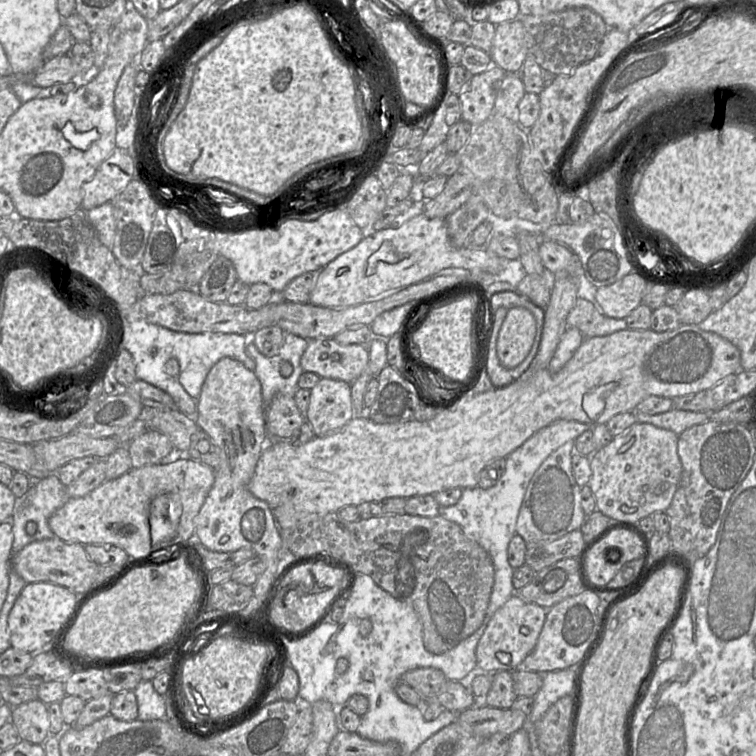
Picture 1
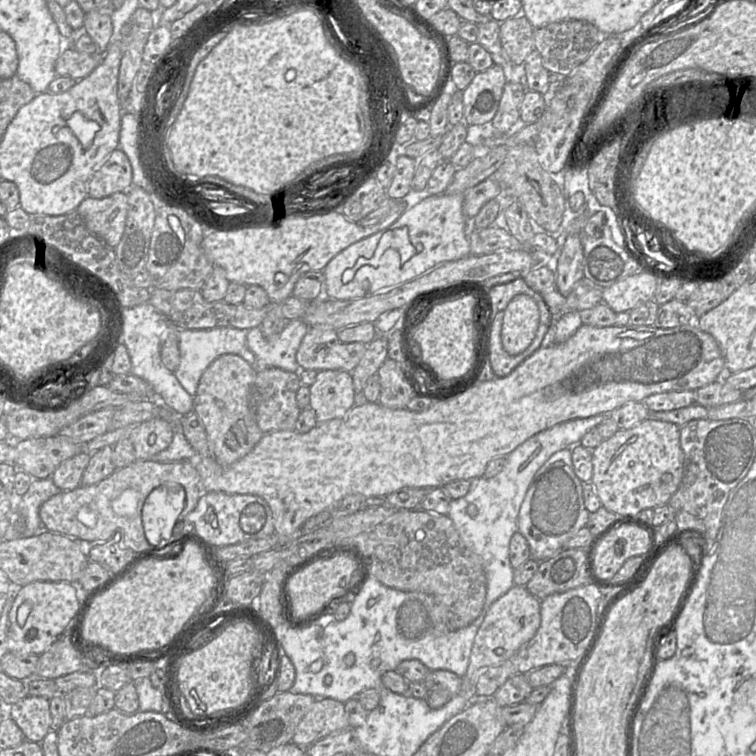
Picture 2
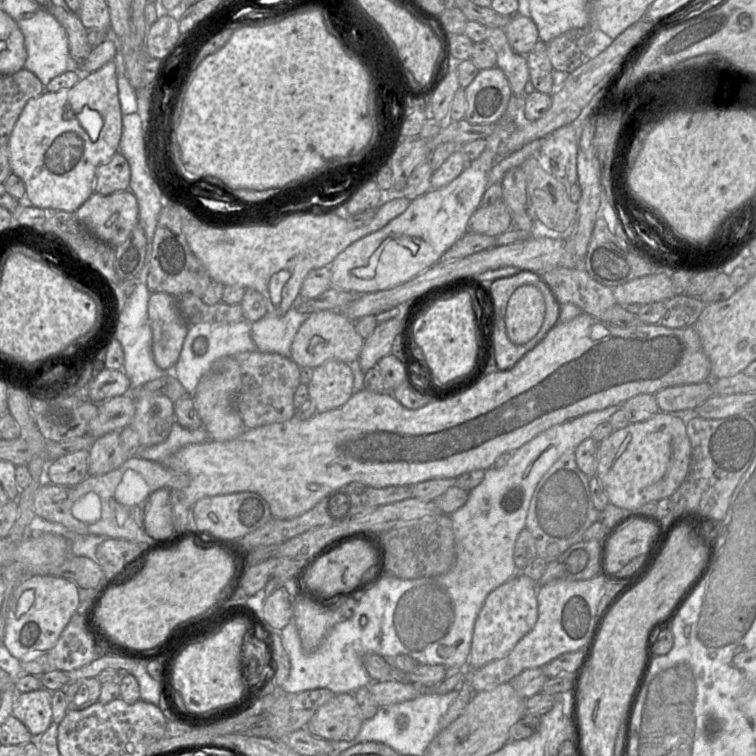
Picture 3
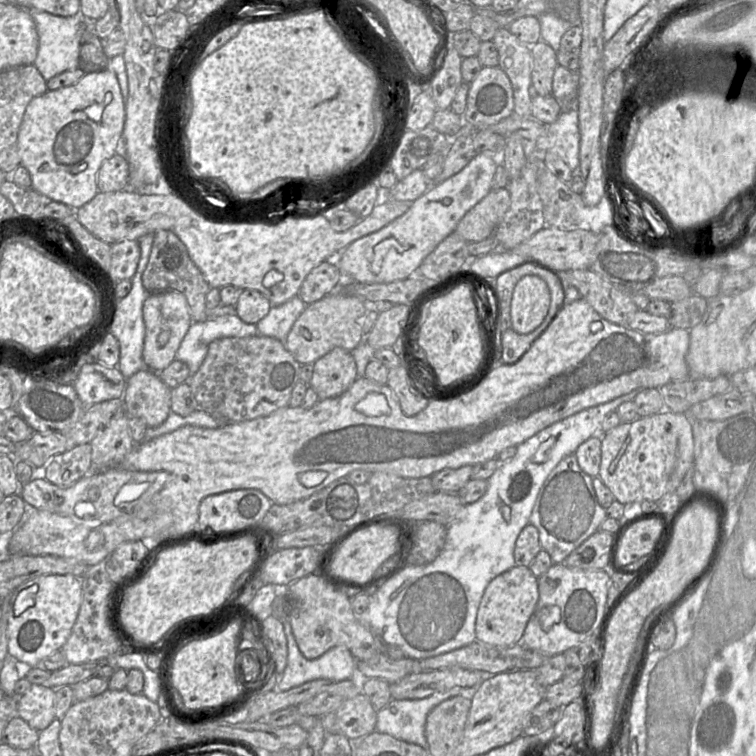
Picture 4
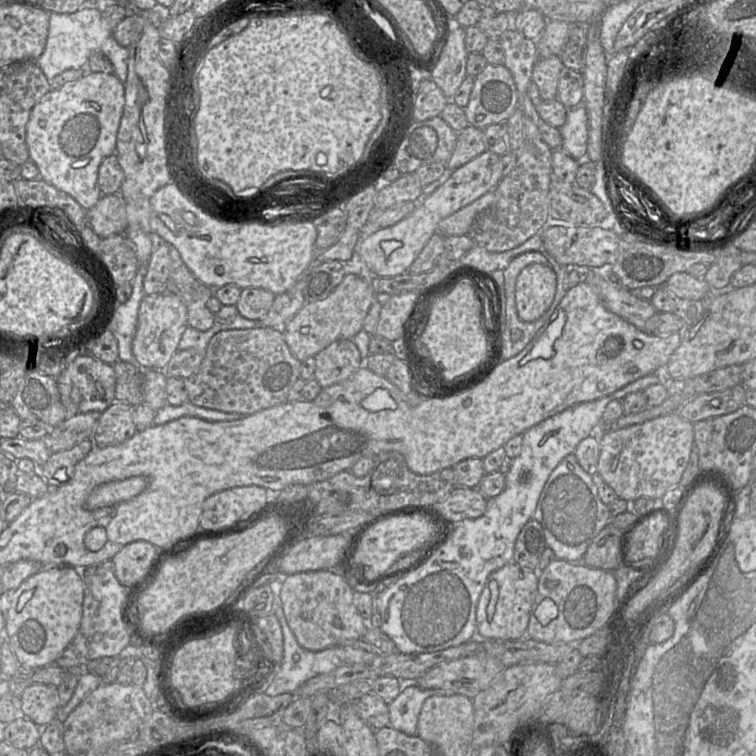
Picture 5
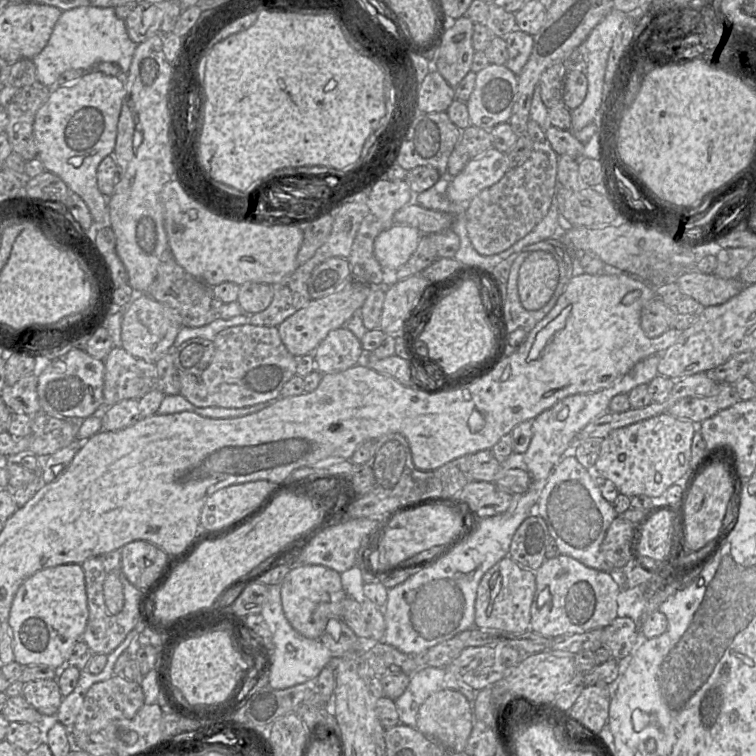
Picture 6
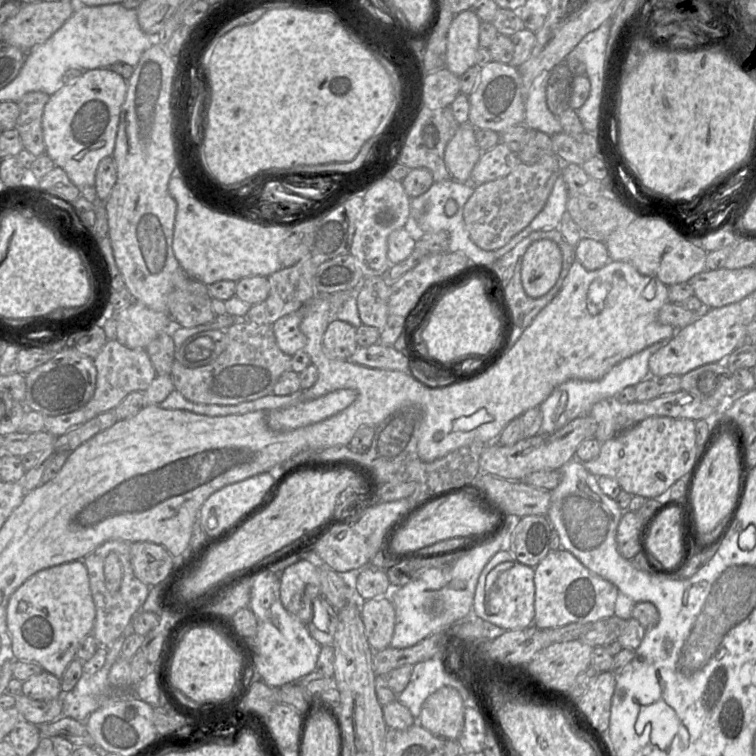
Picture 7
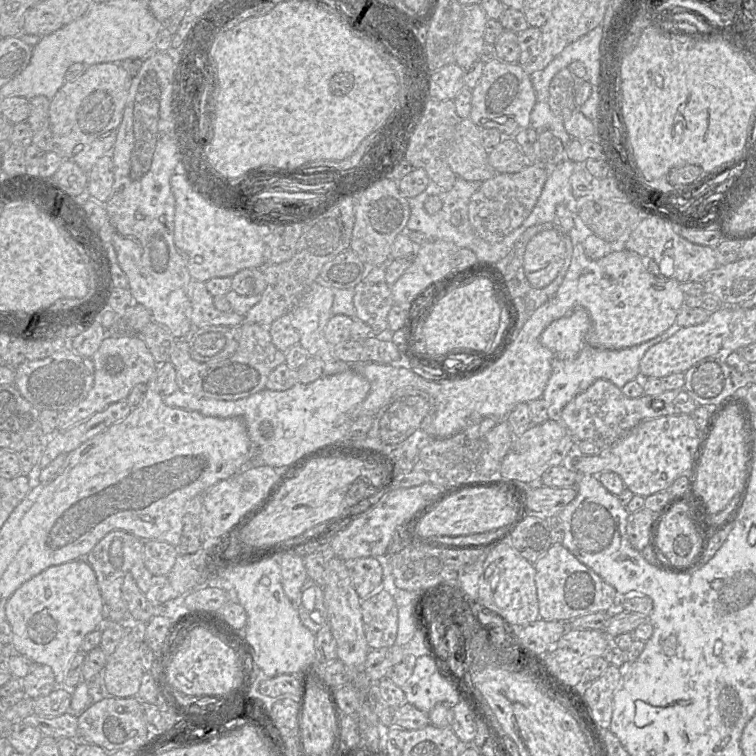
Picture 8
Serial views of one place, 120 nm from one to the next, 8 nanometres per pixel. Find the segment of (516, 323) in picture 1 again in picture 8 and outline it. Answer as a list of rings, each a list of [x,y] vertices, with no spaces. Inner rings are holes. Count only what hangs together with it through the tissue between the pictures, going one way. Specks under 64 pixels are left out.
[[[554,230],[537,233],[528,242],[523,269],[529,284],[541,289],[548,286],[560,272],[566,258],[566,247]]]

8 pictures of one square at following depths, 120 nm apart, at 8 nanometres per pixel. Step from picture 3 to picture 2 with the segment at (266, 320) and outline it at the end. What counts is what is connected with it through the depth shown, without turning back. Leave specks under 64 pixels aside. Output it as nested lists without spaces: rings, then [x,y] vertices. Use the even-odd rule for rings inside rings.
[[[292,319],[279,335],[265,337],[260,327],[249,329],[247,345],[256,357],[256,371],[274,367],[300,376],[304,368],[298,364],[296,353],[308,328],[302,319]]]

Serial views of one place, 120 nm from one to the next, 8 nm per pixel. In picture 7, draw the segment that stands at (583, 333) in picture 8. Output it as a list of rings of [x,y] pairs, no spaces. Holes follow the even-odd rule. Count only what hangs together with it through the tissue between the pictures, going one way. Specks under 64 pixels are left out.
[[[672,337],[665,338],[640,352],[625,358],[614,365],[602,378],[593,381],[569,380],[557,386],[549,397],[539,406],[542,413],[542,425],[538,434],[550,435],[564,427],[572,420],[588,415],[593,405],[600,400],[615,397],[625,387],[635,386],[647,378],[648,360],[657,350],[667,345]]]

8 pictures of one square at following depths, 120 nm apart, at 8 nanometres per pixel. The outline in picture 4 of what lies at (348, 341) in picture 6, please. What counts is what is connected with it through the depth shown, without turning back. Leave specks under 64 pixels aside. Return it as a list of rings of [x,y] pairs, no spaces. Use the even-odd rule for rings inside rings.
[[[336,347],[314,362],[309,386],[317,393],[319,400],[334,398],[343,394],[358,378],[357,366],[352,353]]]

